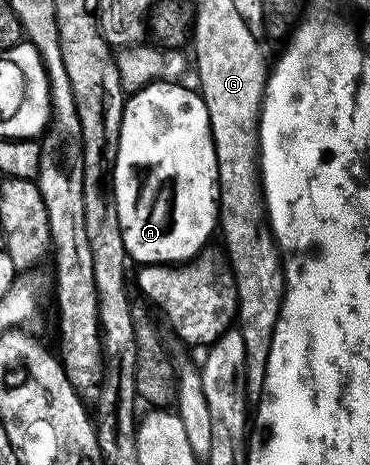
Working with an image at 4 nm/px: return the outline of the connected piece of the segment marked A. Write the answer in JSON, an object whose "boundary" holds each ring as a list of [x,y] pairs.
{"boundary":[[[181,83],[149,85],[125,102],[111,188],[128,260],[138,261],[141,267],[173,265],[192,258],[206,248],[205,240],[212,235],[213,229],[215,233],[219,225],[221,180],[211,119],[200,92],[193,90],[192,93],[183,86]]]}

